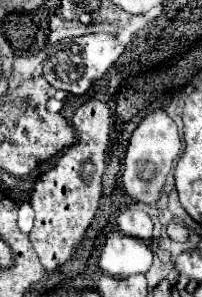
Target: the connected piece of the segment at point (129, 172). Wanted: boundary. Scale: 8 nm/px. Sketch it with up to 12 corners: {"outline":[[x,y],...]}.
{"outline":[[164,109],[148,113],[126,151],[126,193],[156,203],[180,155]]}

